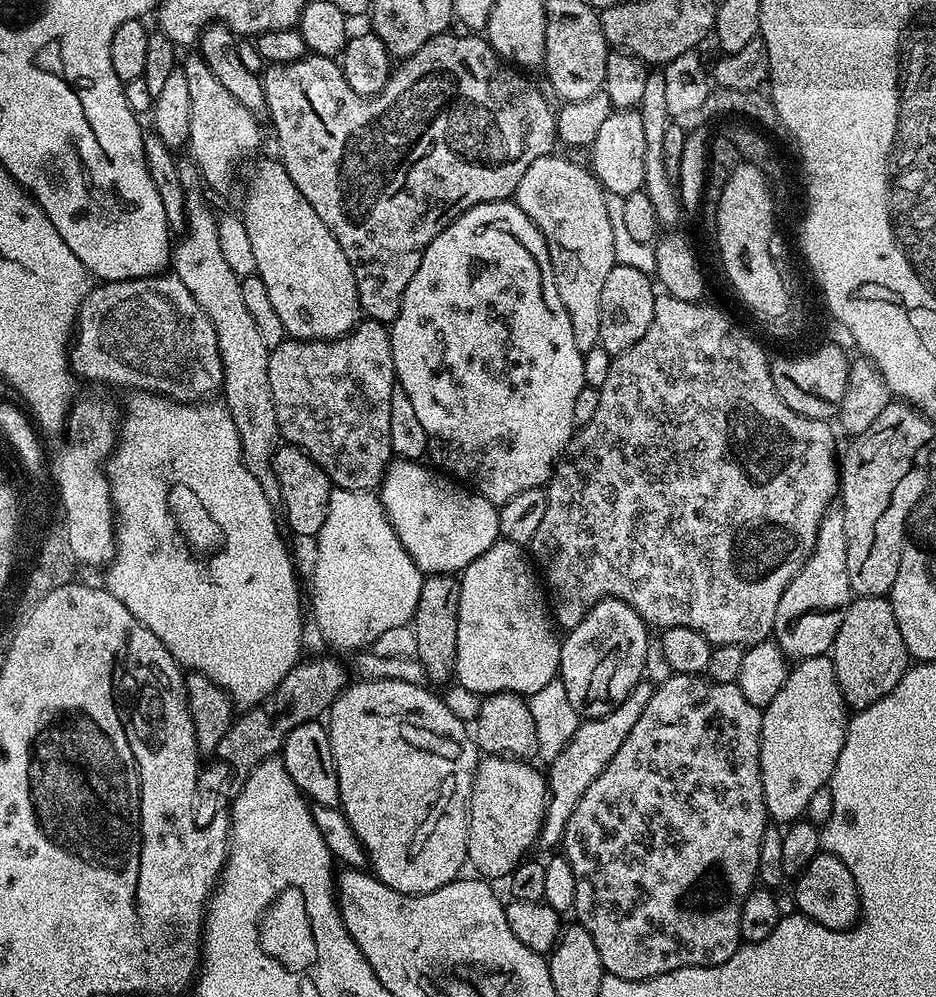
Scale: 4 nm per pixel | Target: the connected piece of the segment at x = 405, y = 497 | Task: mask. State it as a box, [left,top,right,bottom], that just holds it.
[378,459,501,574]

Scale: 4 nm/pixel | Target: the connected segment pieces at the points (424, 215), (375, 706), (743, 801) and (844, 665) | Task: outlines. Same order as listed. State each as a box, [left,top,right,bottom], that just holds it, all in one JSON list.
[[262,34,557,326],[326,679,482,896],[562,674,770,980],[830,596,910,709]]

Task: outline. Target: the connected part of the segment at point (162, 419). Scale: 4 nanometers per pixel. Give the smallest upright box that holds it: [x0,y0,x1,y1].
[106,392,304,706]

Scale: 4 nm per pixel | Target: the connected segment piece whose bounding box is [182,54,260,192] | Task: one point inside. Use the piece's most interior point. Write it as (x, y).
(222, 132)

